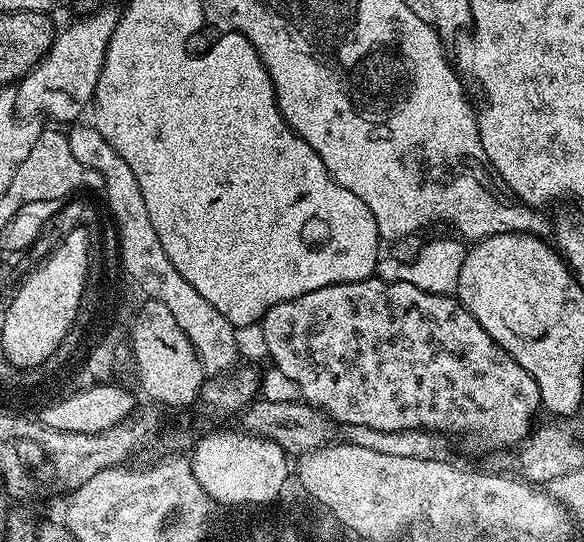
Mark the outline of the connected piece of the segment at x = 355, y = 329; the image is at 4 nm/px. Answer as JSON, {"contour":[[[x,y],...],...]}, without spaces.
{"contour":[[[372,275],[365,281],[354,281],[353,283],[337,283],[329,287],[321,287],[317,291],[299,293],[297,299],[288,301],[276,301],[273,307],[267,309],[267,314],[261,320],[263,327],[263,341],[267,344],[267,353],[275,360],[277,368],[283,372],[284,382],[290,383],[298,389],[300,398],[308,405],[326,414],[332,422],[339,421],[340,426],[360,425],[361,427],[373,427],[377,431],[409,431],[410,429],[422,429],[440,435],[447,433],[464,433],[472,437],[479,444],[479,449],[486,455],[494,454],[496,451],[511,451],[515,446],[526,440],[536,424],[535,412],[540,412],[539,388],[517,363],[496,343],[473,319],[473,315],[454,296],[445,293],[426,293],[421,287],[413,287],[413,283],[393,283],[392,281],[380,281],[378,276]]]}

